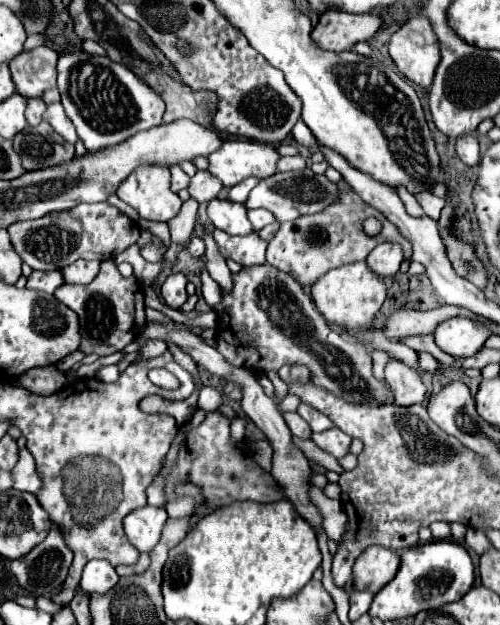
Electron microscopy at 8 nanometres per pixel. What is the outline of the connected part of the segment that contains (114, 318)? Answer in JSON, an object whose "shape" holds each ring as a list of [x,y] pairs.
{"shape":[[[113,260],[101,262],[101,270],[91,284],[87,286],[63,284],[61,288],[57,288],[55,298],[79,316],[81,324],[79,350],[87,356],[89,354],[109,356],[113,352],[123,350],[139,336],[141,328],[145,326],[145,304],[143,304],[141,284],[137,282],[135,276],[131,278],[121,276]]]}

